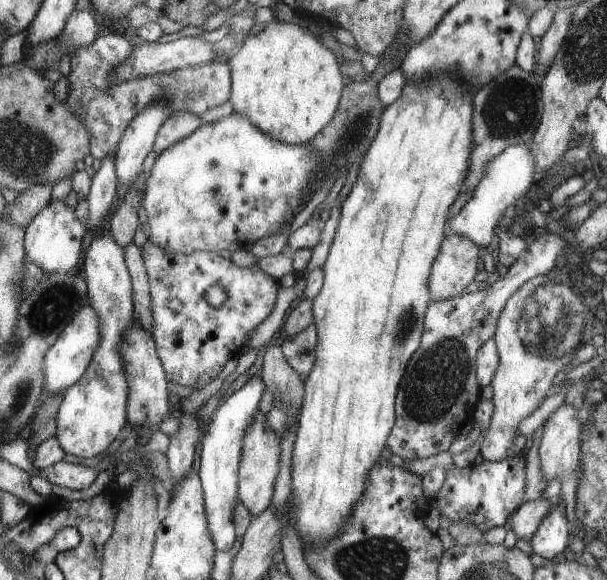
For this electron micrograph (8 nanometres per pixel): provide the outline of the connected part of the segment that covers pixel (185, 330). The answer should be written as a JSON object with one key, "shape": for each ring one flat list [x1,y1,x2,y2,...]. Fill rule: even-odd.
{"shape":[[147,240,140,253,144,262,149,289,149,308,152,316,150,333,155,339,157,354,164,365,164,373,169,382,177,382,181,386,200,389,214,379,231,352,239,352,245,342,245,336,253,332,253,328,267,318,275,304,277,280,271,284,271,276,265,274,257,265,252,268,241,268,229,259,220,257,211,251,197,251,186,254,173,254],[213,284,220,284,227,298,218,307,212,307,204,297,205,289]]}

